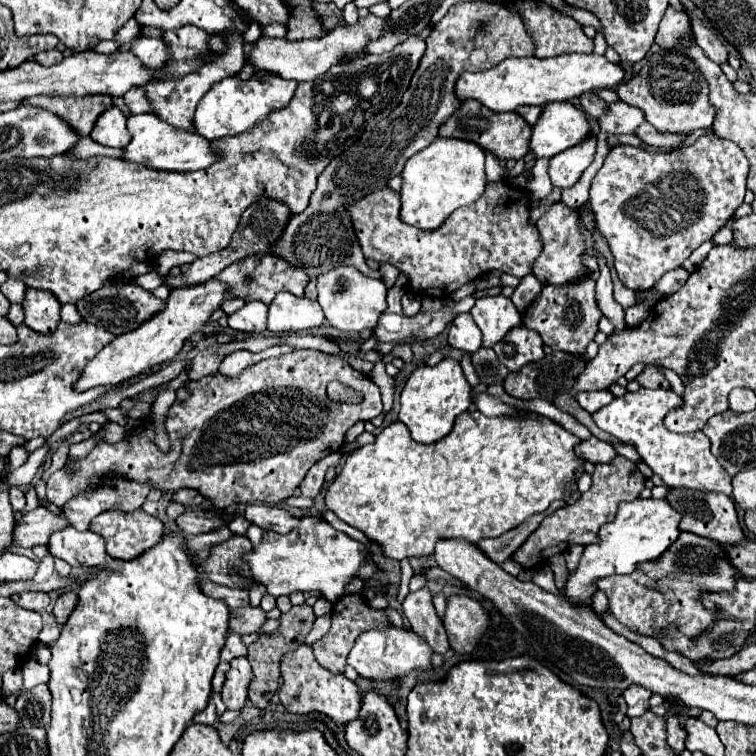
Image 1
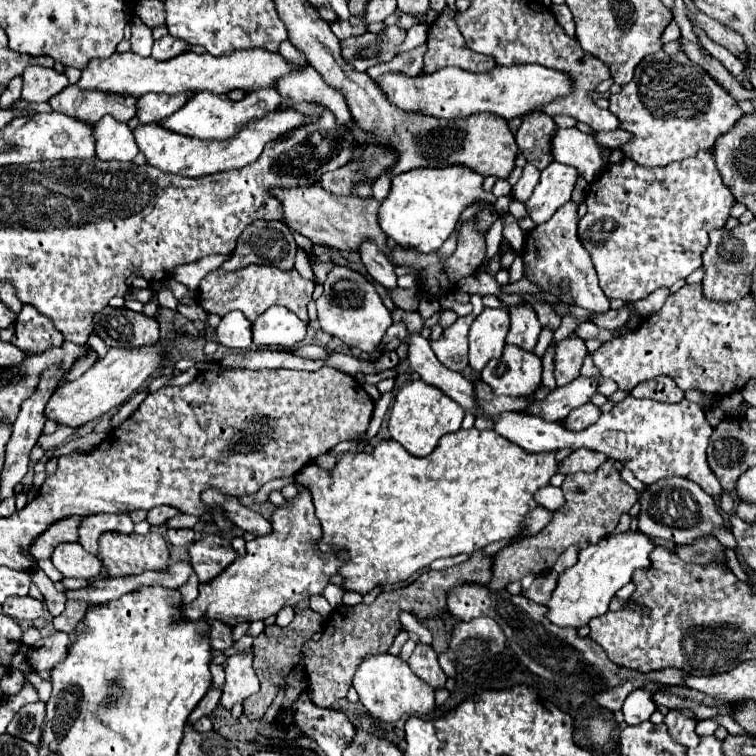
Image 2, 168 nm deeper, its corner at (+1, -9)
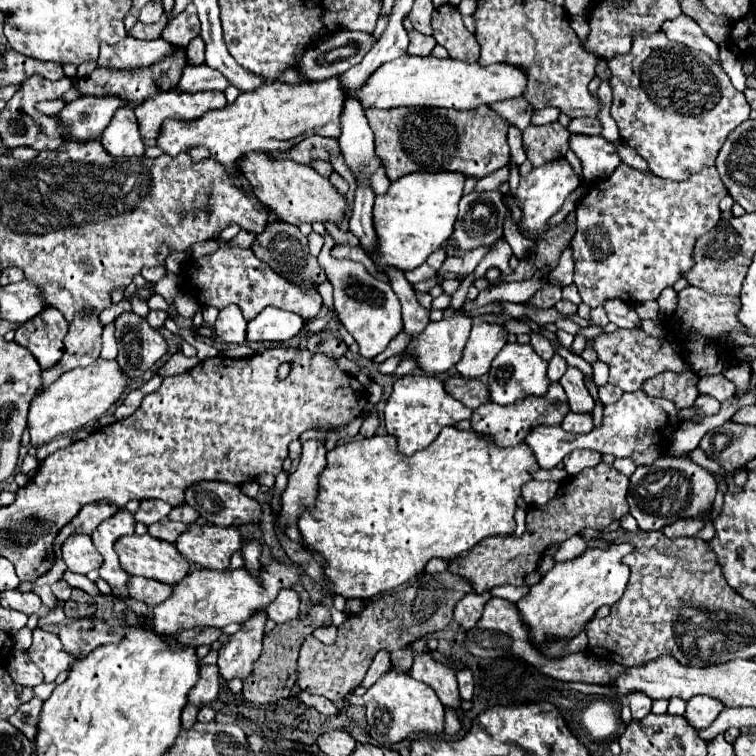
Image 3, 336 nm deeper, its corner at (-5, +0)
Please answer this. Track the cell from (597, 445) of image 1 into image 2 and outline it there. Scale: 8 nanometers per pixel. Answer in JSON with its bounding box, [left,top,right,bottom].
[559,449,607,475]

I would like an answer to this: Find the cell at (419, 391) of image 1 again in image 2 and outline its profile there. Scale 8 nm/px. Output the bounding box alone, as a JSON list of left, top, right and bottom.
[389,379,465,457]

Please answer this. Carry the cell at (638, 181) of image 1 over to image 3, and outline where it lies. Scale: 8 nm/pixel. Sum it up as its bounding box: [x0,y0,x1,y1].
[571,164,729,308]

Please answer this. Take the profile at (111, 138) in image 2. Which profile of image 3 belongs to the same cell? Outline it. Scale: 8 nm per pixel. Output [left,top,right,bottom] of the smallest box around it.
[101,108,143,158]

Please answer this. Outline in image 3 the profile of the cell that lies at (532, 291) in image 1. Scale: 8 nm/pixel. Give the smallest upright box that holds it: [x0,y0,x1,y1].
[529,332,555,360]

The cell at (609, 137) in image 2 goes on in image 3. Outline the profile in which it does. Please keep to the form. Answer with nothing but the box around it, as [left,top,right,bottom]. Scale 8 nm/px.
[569,118,603,134]

